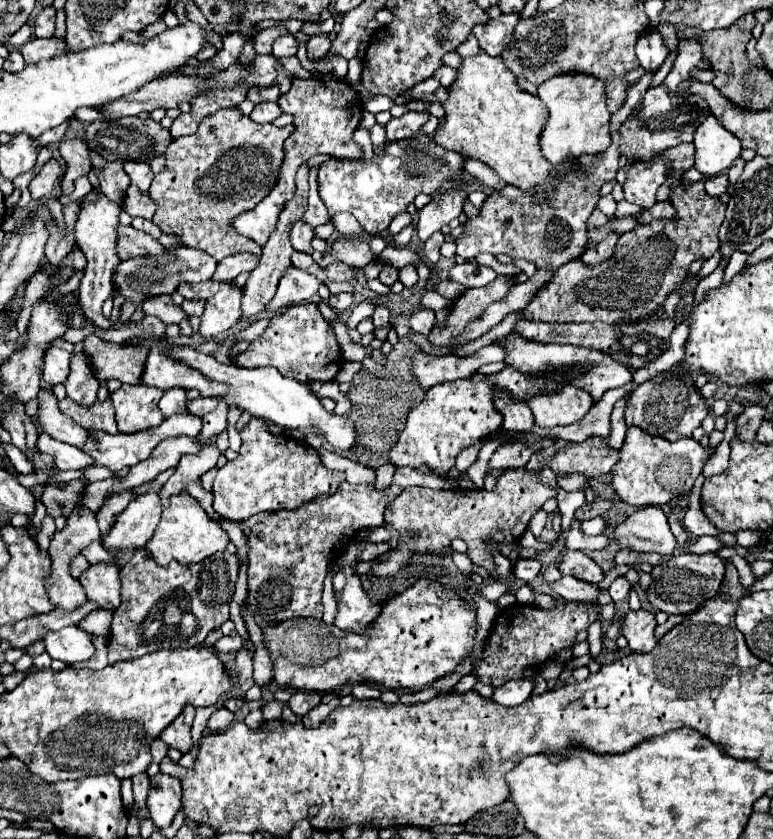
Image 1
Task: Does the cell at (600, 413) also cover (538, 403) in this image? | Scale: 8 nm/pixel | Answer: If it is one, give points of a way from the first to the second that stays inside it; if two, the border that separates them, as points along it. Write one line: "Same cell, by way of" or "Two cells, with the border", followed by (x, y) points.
Two cells, with the border (535, 426), (554, 428), (571, 425), (582, 420), (586, 413), (594, 406), (595, 402)

